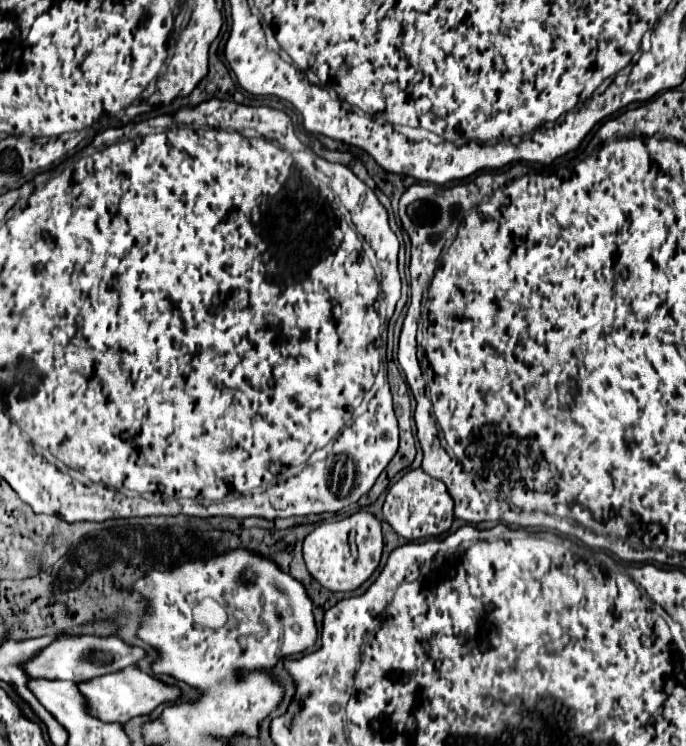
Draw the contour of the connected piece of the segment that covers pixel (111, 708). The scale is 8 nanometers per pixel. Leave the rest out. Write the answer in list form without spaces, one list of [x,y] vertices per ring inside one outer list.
[[[126,667],[116,673],[108,673],[102,677],[94,677],[90,681],[82,681],[78,685],[78,691],[86,699],[88,713],[100,721],[106,721],[106,723],[126,723],[132,717],[148,715],[160,703],[174,701],[180,697],[178,687],[164,685],[162,681],[150,677],[148,673],[144,673],[136,667]]]

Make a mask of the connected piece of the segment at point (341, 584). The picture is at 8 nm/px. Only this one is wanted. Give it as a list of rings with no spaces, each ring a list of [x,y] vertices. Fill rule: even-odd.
[[[358,511],[340,521],[323,522],[304,539],[304,561],[310,575],[330,591],[354,591],[358,589],[378,567],[382,556],[382,527],[380,521],[368,513]],[[352,543],[356,545],[356,555],[352,553]]]

